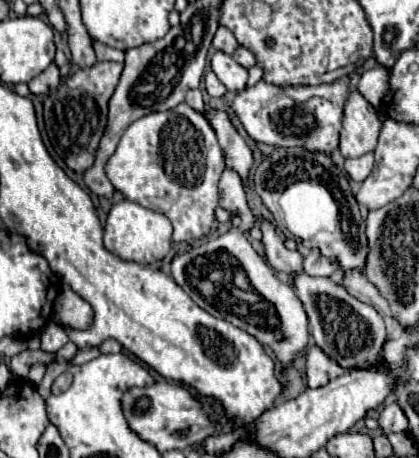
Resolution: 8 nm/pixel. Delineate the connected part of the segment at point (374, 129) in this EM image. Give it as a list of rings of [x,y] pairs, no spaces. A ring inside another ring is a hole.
[[[353,91],[345,105],[343,129],[339,151],[343,157],[359,157],[363,153],[375,151],[377,137],[381,131],[379,115],[357,91]]]

